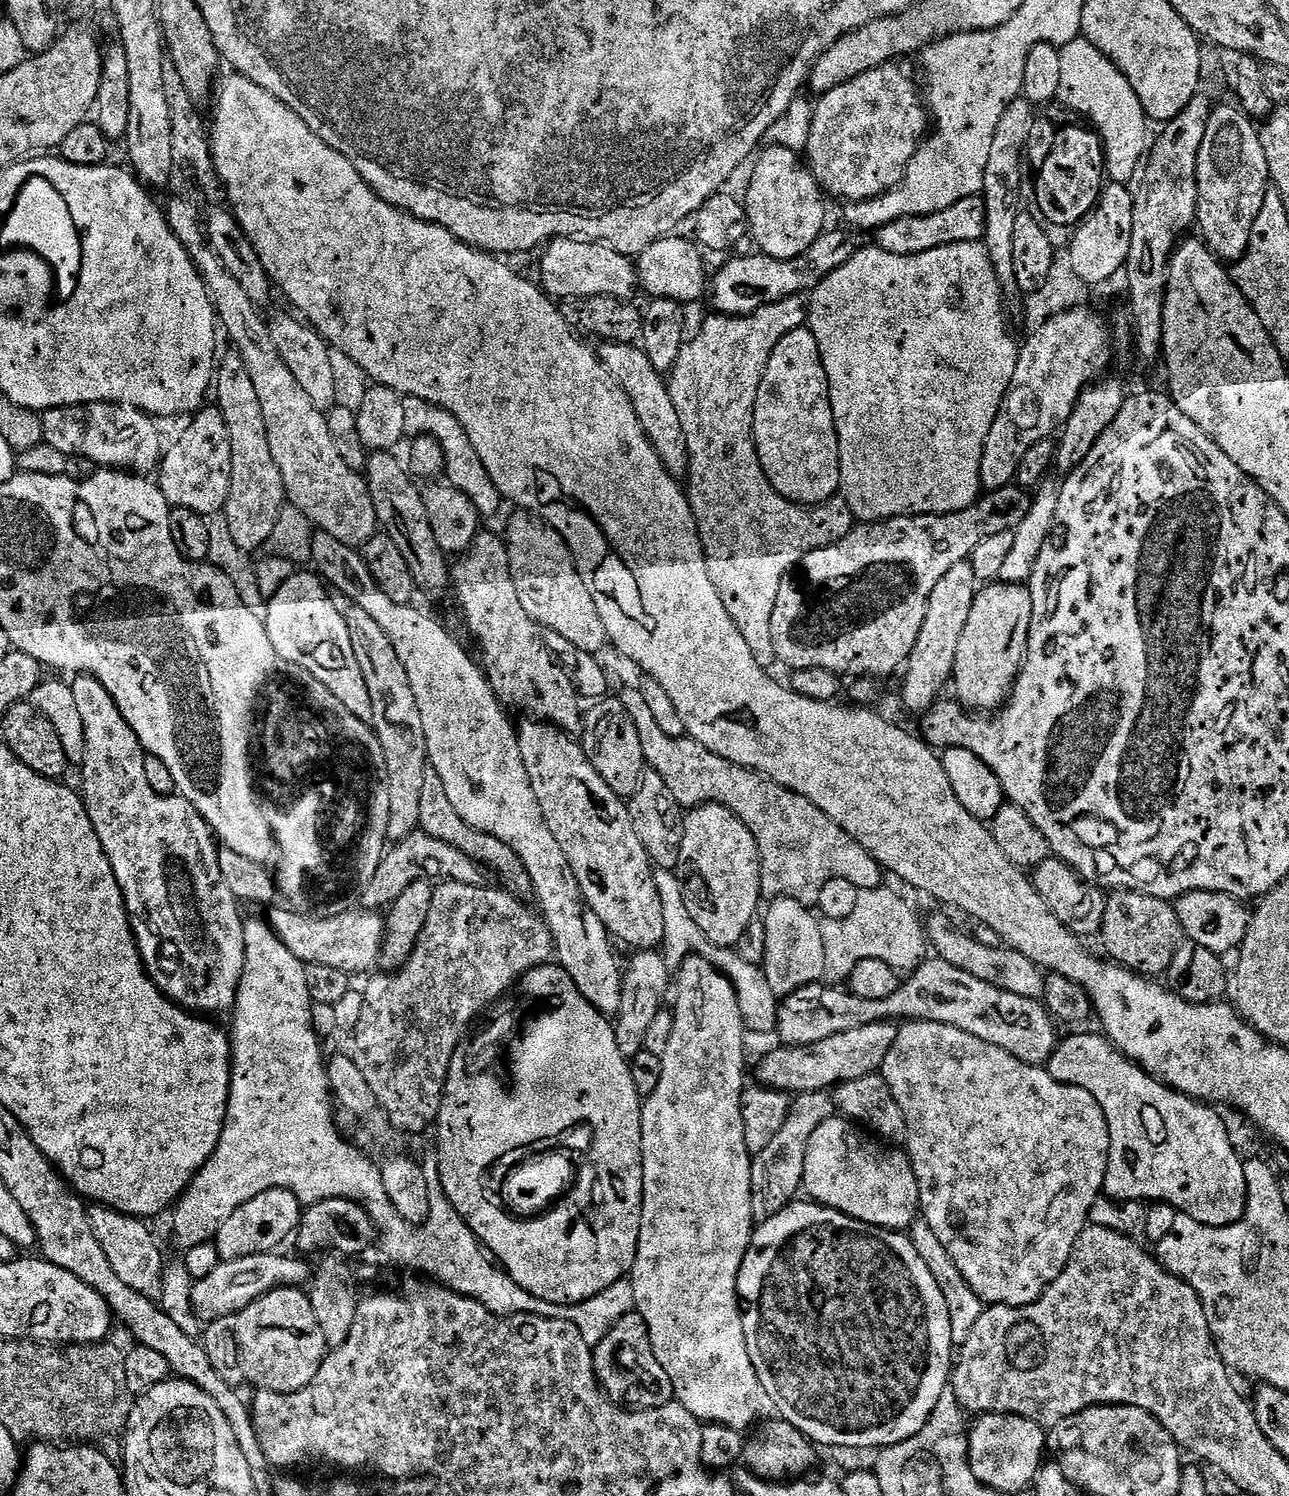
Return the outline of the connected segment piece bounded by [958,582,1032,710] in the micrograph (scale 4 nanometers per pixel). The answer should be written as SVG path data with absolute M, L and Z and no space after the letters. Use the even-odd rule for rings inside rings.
M993 582L977 591L975 609L970 614L970 618L966 618L966 630L962 630L962 638L958 638L958 652L968 650L968 654L962 654L962 656L966 656L970 660L970 656L972 656L970 652L974 648L978 648L978 642L982 642L982 652L988 650L988 658L986 658L986 652L984 652L984 666L986 666L986 660L988 660L988 666L990 666L990 686L984 686L984 688L988 688L988 692L984 692L984 710L1003 709L1006 701L1011 697L1012 687L1016 685L1016 677L1019 675L1019 668L1022 663L1021 659L1014 655L1012 632L1014 628L1020 628L1020 630L1027 629L1031 624L1031 616L1031 594L1027 587Z

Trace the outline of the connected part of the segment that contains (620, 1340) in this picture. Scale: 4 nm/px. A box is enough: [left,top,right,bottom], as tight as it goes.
[592,1314,673,1411]

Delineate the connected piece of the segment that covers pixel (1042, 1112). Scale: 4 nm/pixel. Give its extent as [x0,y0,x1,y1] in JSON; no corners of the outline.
[879,1020,1109,1308]

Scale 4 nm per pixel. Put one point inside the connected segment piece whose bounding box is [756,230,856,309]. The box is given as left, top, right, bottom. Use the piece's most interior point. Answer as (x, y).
(776, 280)

